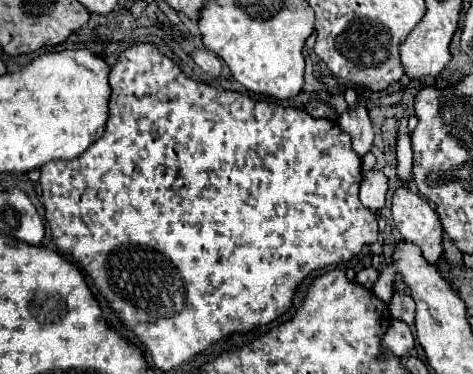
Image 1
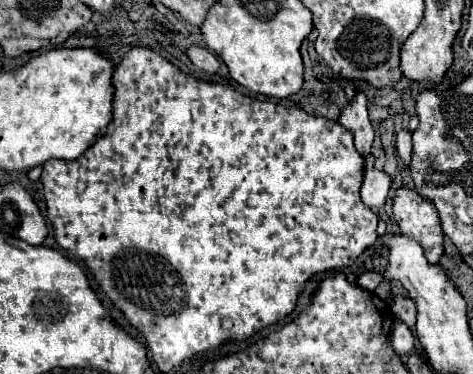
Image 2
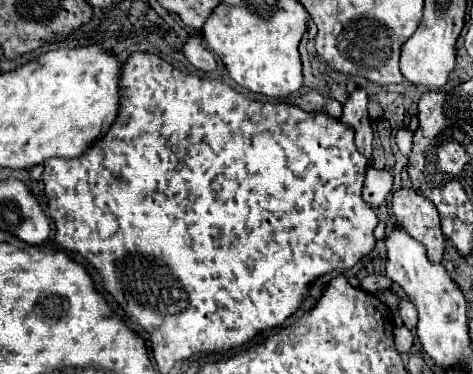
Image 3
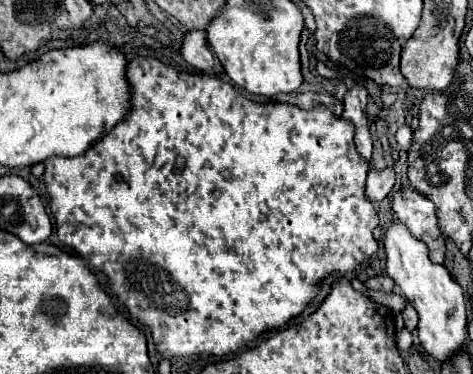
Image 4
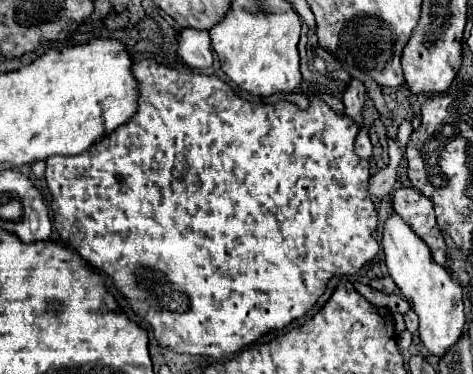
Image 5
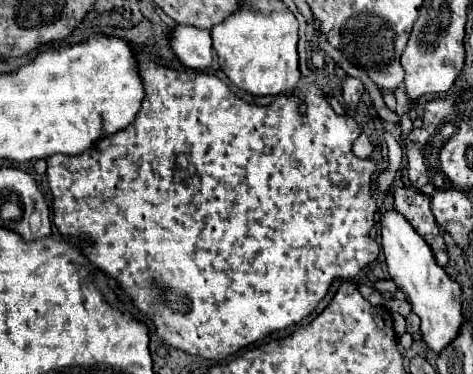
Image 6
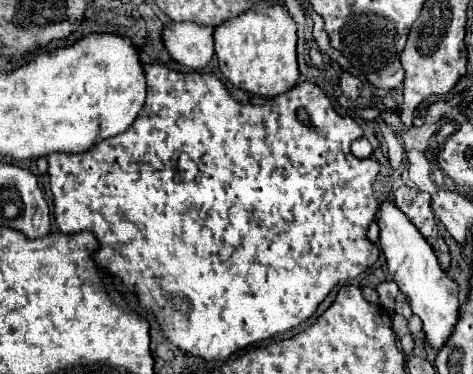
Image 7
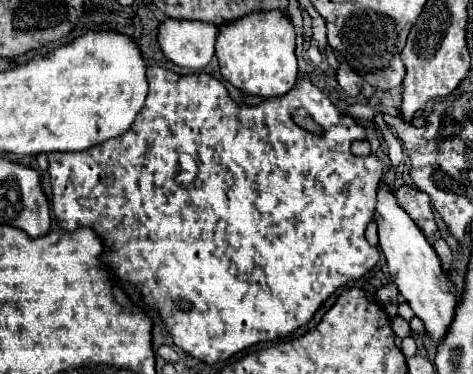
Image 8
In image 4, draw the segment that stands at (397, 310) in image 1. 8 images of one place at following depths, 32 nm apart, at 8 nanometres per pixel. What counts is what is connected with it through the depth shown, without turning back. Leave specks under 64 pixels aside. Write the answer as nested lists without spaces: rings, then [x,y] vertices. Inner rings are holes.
[[[406,302],[404,310],[402,310],[400,314],[402,314],[402,318],[404,318],[406,328],[408,328],[410,332],[412,332],[412,330],[416,330],[416,324],[418,324],[418,314],[416,314],[416,310],[410,306],[410,302]]]

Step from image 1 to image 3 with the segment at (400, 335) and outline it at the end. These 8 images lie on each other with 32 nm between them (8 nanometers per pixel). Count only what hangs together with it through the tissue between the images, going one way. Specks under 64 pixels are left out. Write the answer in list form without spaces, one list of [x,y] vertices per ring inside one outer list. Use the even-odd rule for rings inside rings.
[[[402,324],[402,326],[396,326],[394,328],[394,346],[400,354],[406,354],[414,344],[414,336],[412,332]]]

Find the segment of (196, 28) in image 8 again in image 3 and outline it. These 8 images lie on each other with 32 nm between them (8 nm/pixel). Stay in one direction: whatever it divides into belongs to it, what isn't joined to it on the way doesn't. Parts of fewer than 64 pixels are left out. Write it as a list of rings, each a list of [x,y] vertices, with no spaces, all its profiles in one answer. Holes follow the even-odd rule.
[[[192,38],[186,46],[184,46],[184,54],[186,58],[202,72],[214,72],[216,70],[216,58],[214,54],[200,44],[198,38]]]

